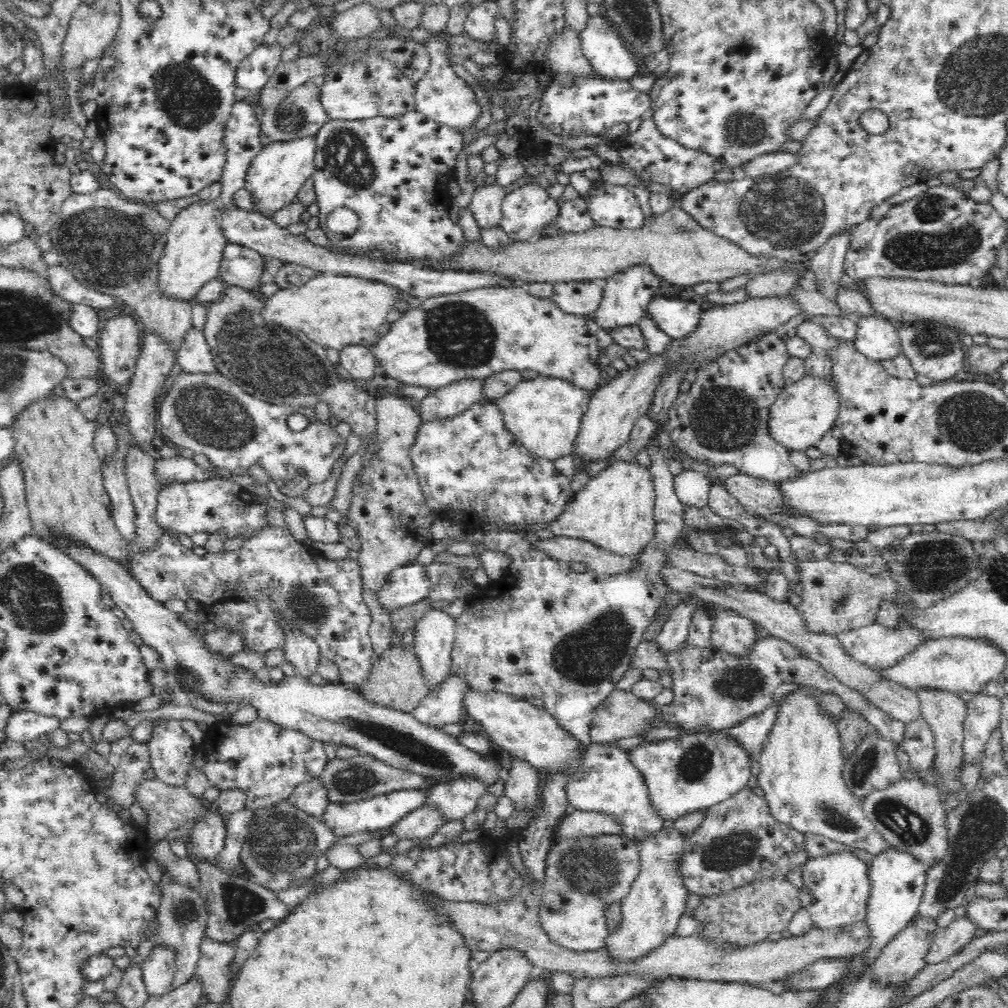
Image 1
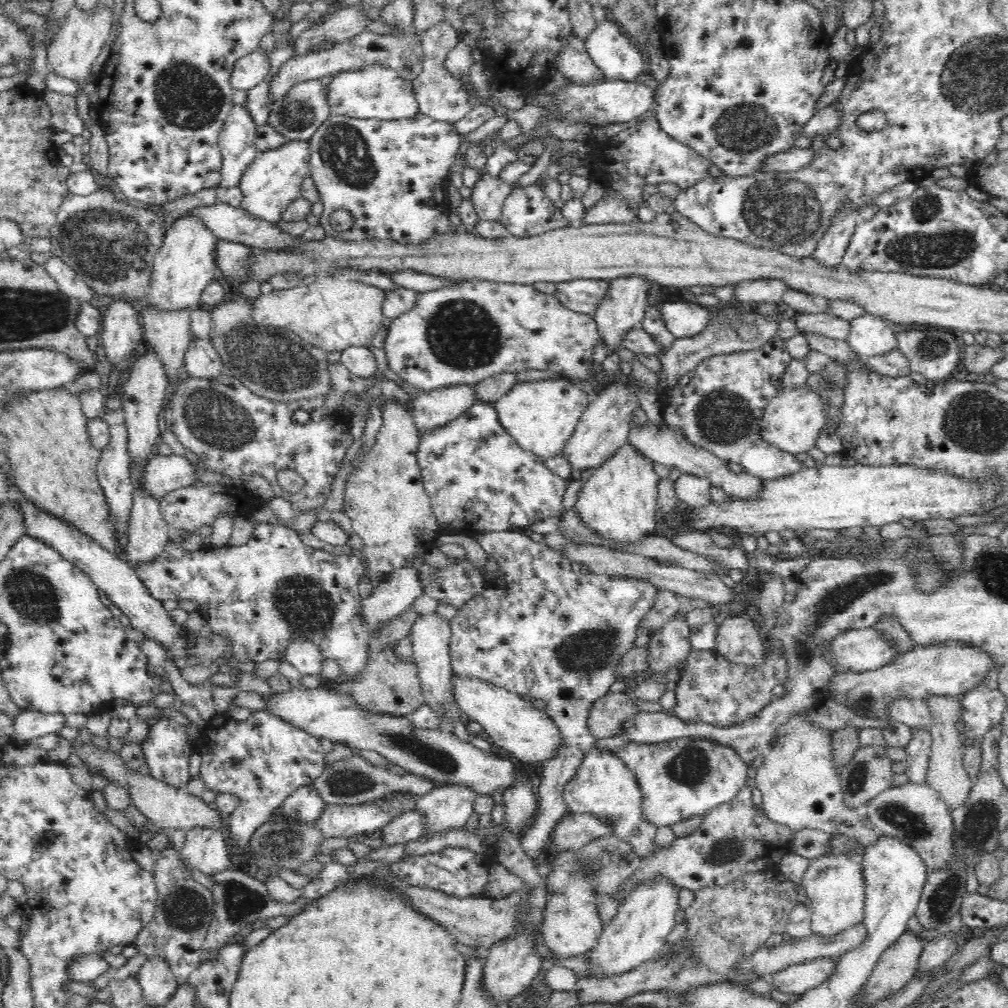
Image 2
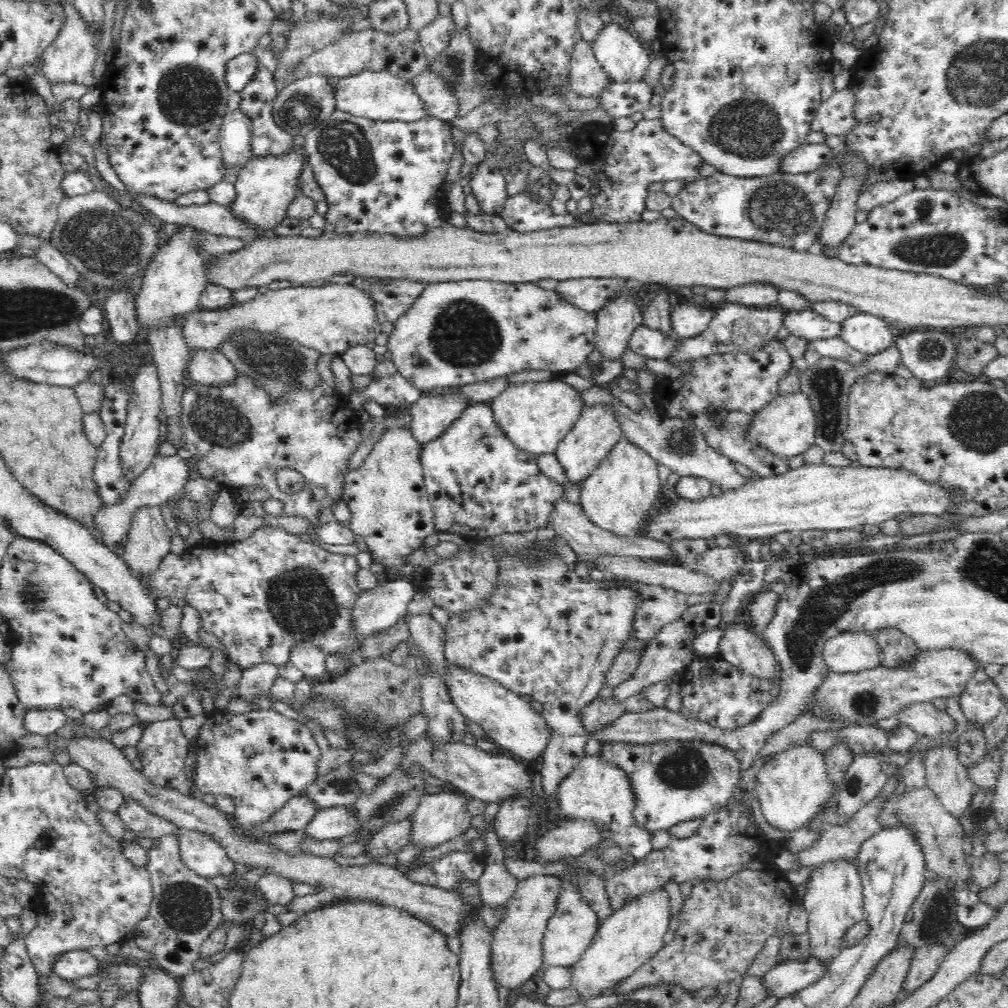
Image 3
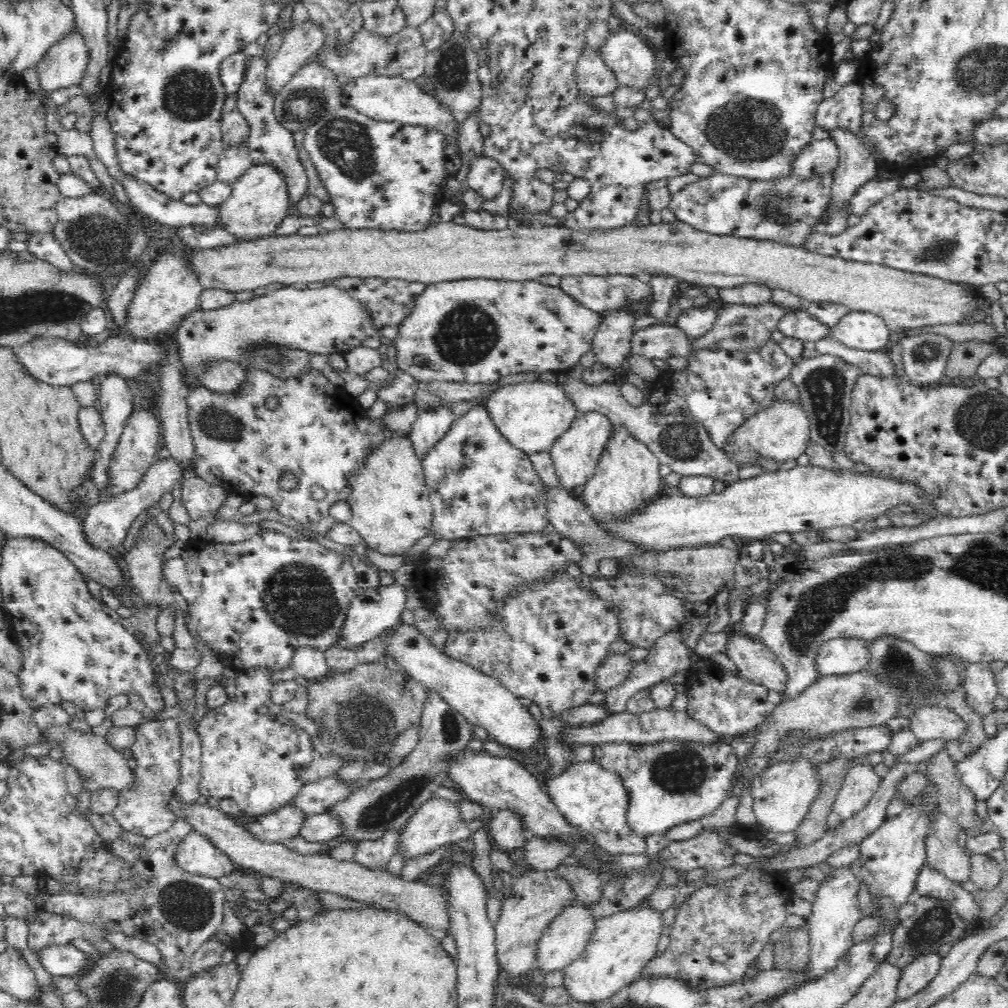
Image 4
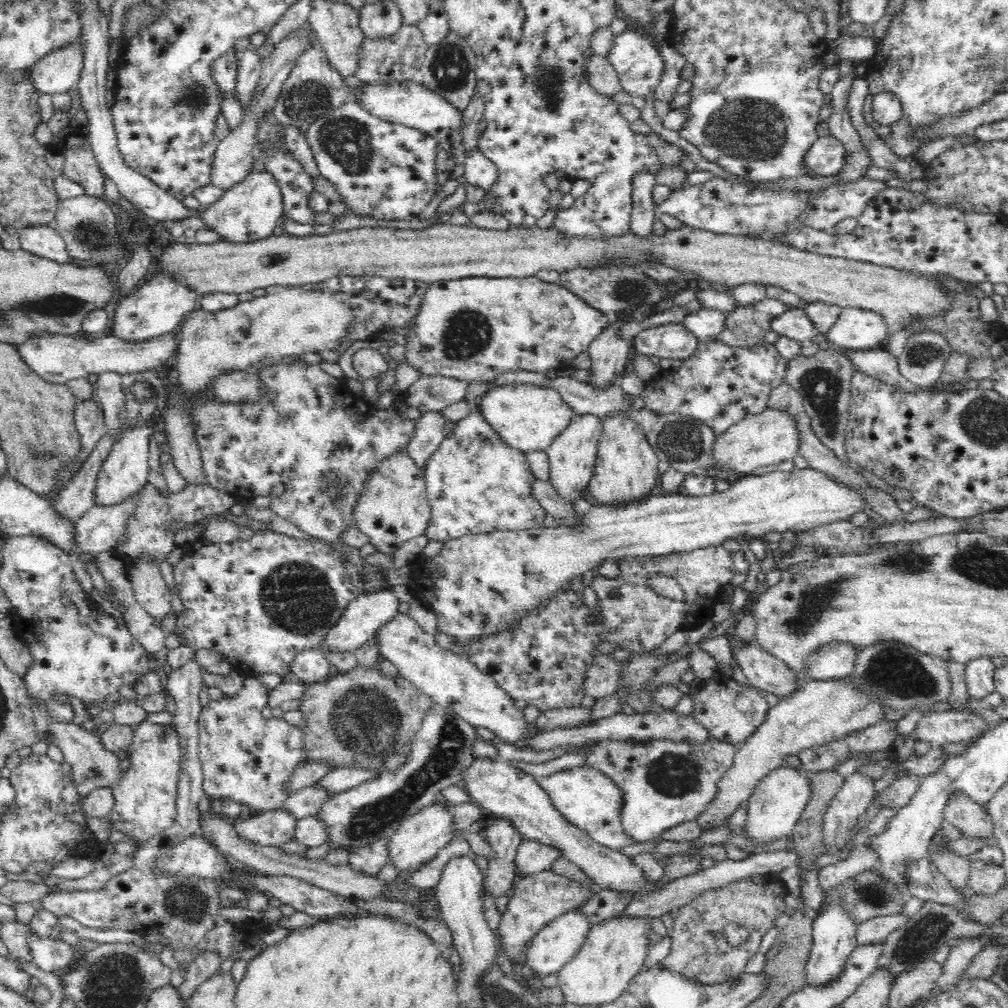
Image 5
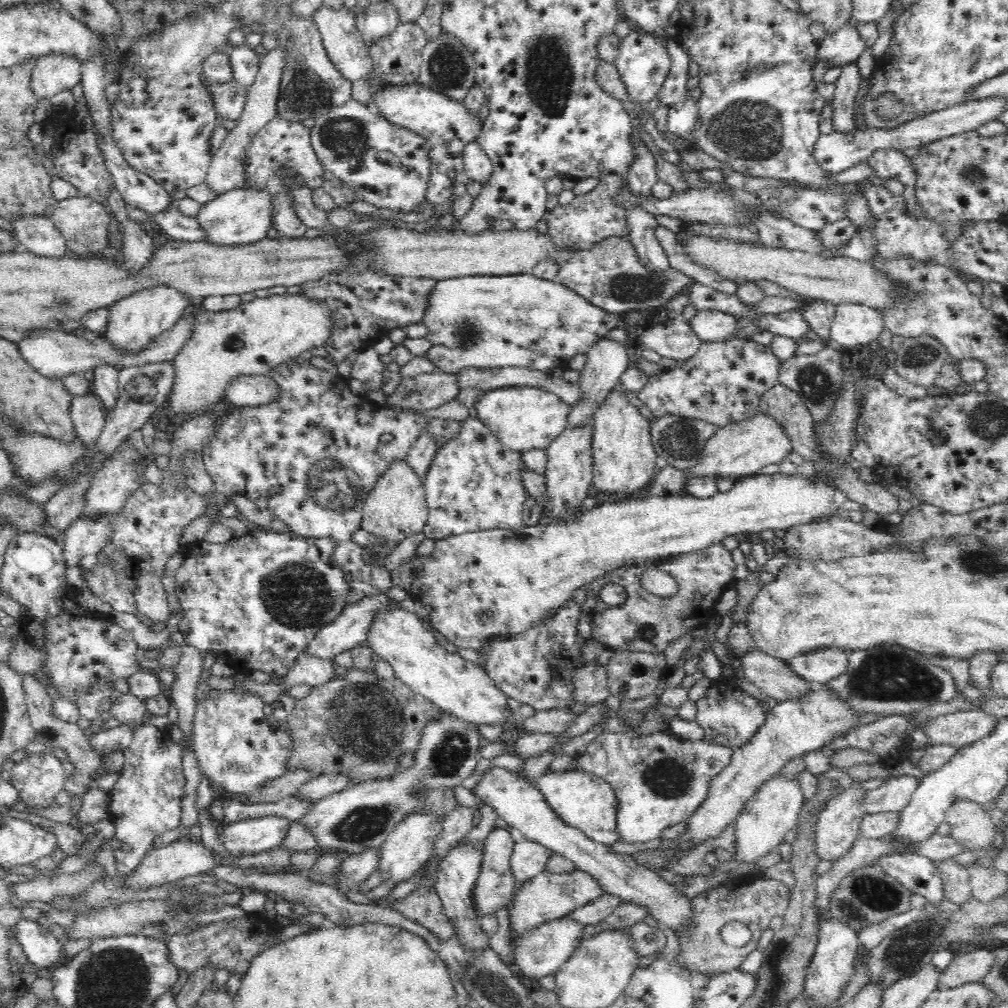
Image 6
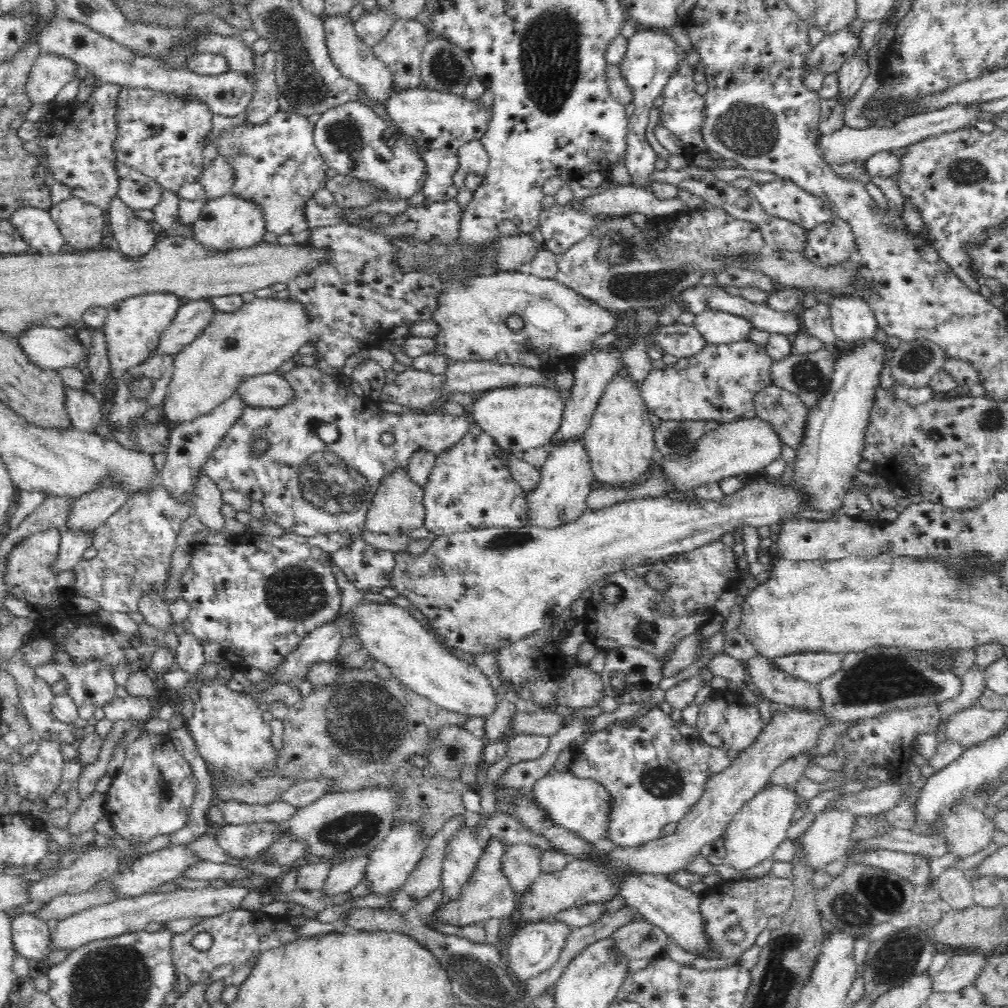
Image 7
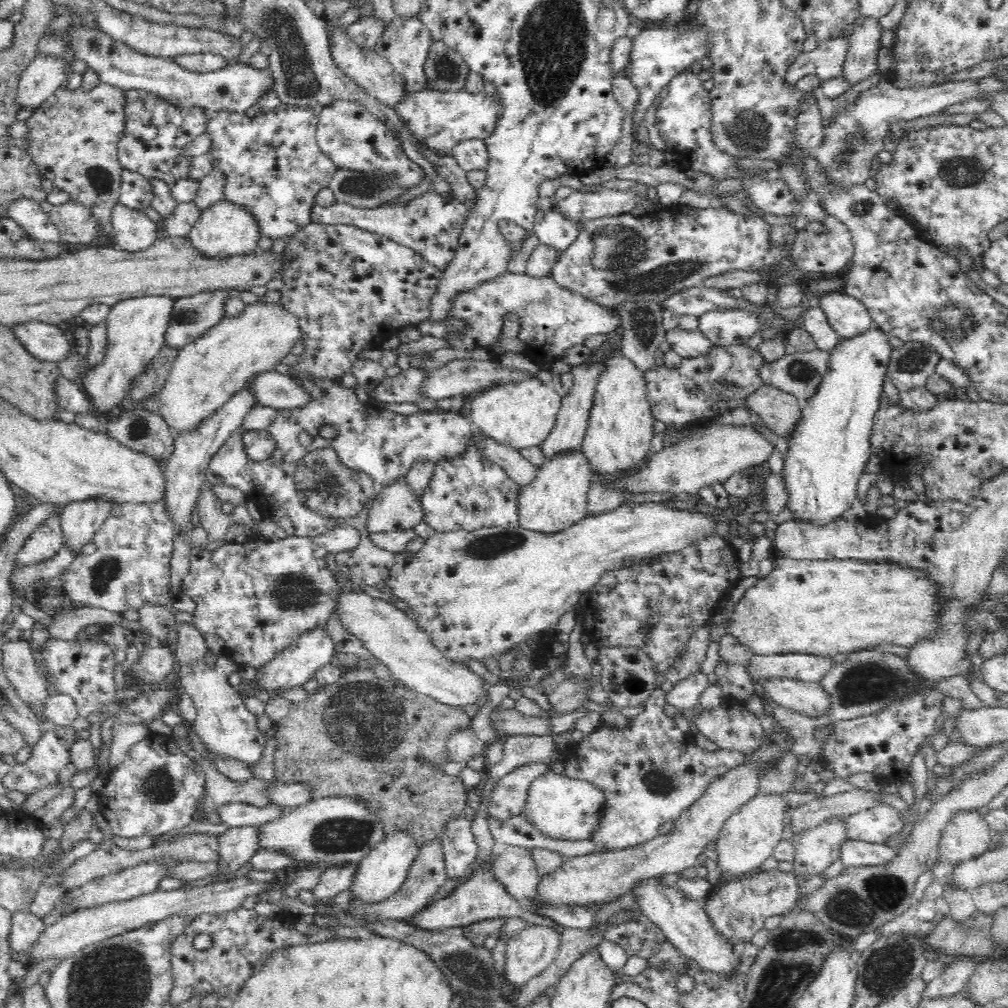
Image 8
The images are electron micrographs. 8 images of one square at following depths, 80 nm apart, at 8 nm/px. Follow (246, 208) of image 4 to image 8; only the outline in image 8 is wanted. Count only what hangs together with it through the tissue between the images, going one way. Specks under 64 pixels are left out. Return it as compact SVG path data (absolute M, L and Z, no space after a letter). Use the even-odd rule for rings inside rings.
M222 200L201 213L187 237L190 239L191 246L203 258L226 260L232 256L246 256L246 254L253 252L257 247L258 240L260 240L259 234L257 224L247 214L247 210L243 210L241 206L235 206L227 200Z

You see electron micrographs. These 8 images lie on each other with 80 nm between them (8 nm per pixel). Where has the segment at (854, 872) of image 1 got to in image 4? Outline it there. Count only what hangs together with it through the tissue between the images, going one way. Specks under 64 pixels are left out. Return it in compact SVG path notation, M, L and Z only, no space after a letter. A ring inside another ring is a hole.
M847 867L835 868L834 876L826 882L819 882L816 898L812 903L811 916L807 919L810 931L810 960L807 965L808 982L822 979L836 970L845 955L854 944L852 932L855 924L863 918L855 899L860 879L847 870Z

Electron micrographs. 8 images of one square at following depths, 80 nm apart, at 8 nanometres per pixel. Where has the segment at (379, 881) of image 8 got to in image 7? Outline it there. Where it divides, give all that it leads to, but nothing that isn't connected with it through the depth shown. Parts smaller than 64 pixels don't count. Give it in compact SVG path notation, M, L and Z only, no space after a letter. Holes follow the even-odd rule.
M400 823L393 827L388 836L370 853L363 879L368 884L368 894L388 896L396 892L408 880L408 876L420 859L426 848L426 839L422 839L417 831L417 826L410 823Z

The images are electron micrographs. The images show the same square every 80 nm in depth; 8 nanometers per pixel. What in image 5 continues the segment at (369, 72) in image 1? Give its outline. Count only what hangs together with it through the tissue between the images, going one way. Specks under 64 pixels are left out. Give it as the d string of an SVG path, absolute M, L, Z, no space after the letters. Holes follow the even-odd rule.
M419 81L362 83L360 88L350 92L348 100L356 100L362 103L362 107L378 118L394 124L403 124L404 126L415 128L415 130L425 133L434 139L439 147L435 154L437 187L433 196L440 196L444 192L442 188L444 188L444 184L448 180L456 180L465 173L467 149L465 146L465 120L463 112L450 104L444 97L432 92L432 90L428 90Z

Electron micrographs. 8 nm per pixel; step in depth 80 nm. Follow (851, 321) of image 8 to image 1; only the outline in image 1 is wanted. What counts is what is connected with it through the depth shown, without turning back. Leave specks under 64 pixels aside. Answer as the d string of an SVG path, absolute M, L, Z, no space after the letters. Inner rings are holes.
M872 314L856 319L857 329L853 345L870 360L886 360L901 351L897 328L888 319Z

